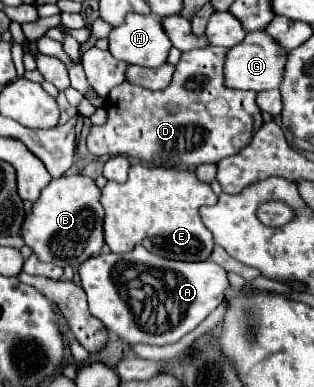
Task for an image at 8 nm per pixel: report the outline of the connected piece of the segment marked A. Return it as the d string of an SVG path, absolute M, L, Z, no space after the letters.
M142 246L122 254L108 252L88 258L80 266L80 280L88 294L90 312L102 320L108 332L130 346L178 342L222 304L224 290L228 288L226 270L212 260L166 260Z

